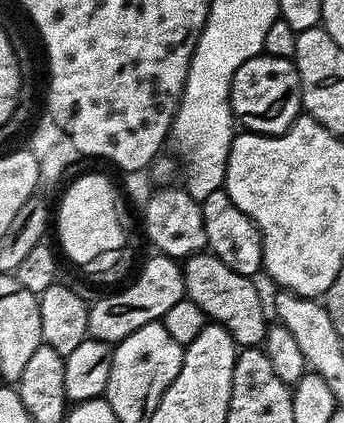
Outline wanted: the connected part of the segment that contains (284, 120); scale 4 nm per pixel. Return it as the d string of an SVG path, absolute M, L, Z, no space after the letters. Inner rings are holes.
M262 52L260 57L247 59L247 63L243 63L243 67L239 67L233 76L229 105L233 108L234 118L240 124L242 121L248 132L270 135L286 133L302 112L297 66L288 57L272 57L266 52Z

